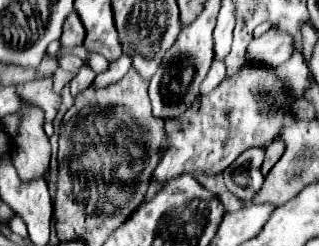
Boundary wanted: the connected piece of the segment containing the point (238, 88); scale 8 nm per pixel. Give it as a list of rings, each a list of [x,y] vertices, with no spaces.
[[[245,65],[239,75],[227,77],[213,93],[201,95],[183,115],[165,121],[169,147],[161,155],[153,177],[167,183],[183,173],[223,173],[245,149],[265,147],[279,135],[283,127],[283,123],[279,123],[279,115],[283,115],[281,107],[291,107],[291,103],[283,99],[283,89],[275,83],[273,69]]]

